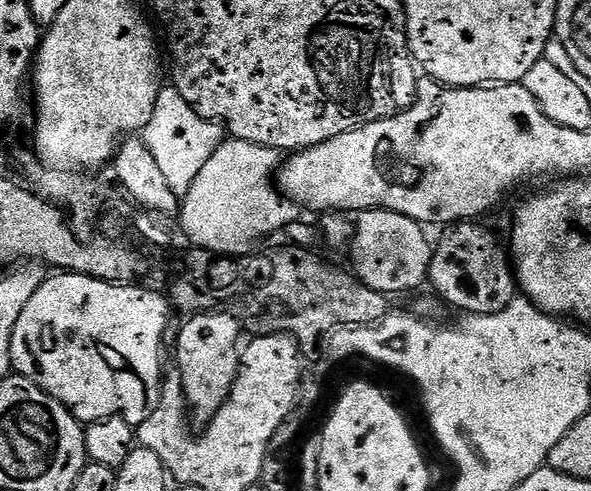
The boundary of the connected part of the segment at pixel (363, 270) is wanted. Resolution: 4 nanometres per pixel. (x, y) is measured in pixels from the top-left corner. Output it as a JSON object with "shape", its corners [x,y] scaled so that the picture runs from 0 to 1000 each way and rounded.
{"shape":[[[648,424],[628,426],[602,438],[604,460],[591,497],[597,530],[597,554],[628,591],[667,603],[699,591],[724,572],[728,530],[733,511],[721,466],[702,448],[651,430]]]}

